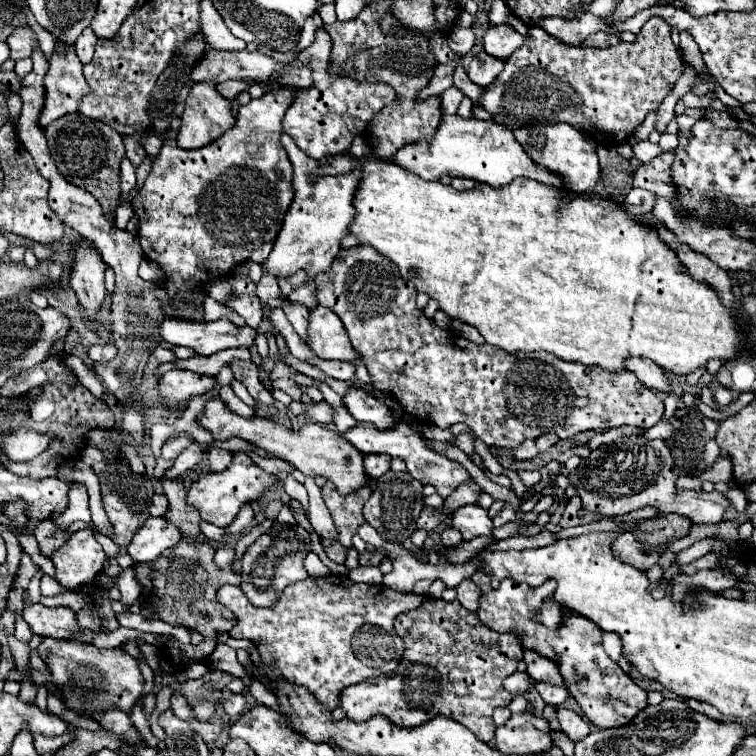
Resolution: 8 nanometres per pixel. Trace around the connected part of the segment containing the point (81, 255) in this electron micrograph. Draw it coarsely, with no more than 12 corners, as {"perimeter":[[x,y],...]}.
{"perimeter":[[88,240],[76,246],[70,274],[86,320],[104,304],[104,260]]}

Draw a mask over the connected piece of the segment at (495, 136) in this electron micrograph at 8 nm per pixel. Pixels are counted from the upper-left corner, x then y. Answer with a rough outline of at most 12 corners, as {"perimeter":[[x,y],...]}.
{"perimeter":[[442,116],[430,142],[390,162],[424,180],[506,186],[522,176],[566,190],[510,128]]}

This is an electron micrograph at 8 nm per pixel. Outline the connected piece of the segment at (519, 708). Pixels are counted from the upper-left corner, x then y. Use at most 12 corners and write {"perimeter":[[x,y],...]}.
{"perimeter":[[523,695],[515,696],[508,707],[512,713],[533,712]]}

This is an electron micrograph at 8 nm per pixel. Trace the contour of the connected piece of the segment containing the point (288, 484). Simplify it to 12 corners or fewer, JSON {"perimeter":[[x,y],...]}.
{"perimeter":[[294,478],[284,480],[284,490],[292,500],[308,508],[306,488]]}

